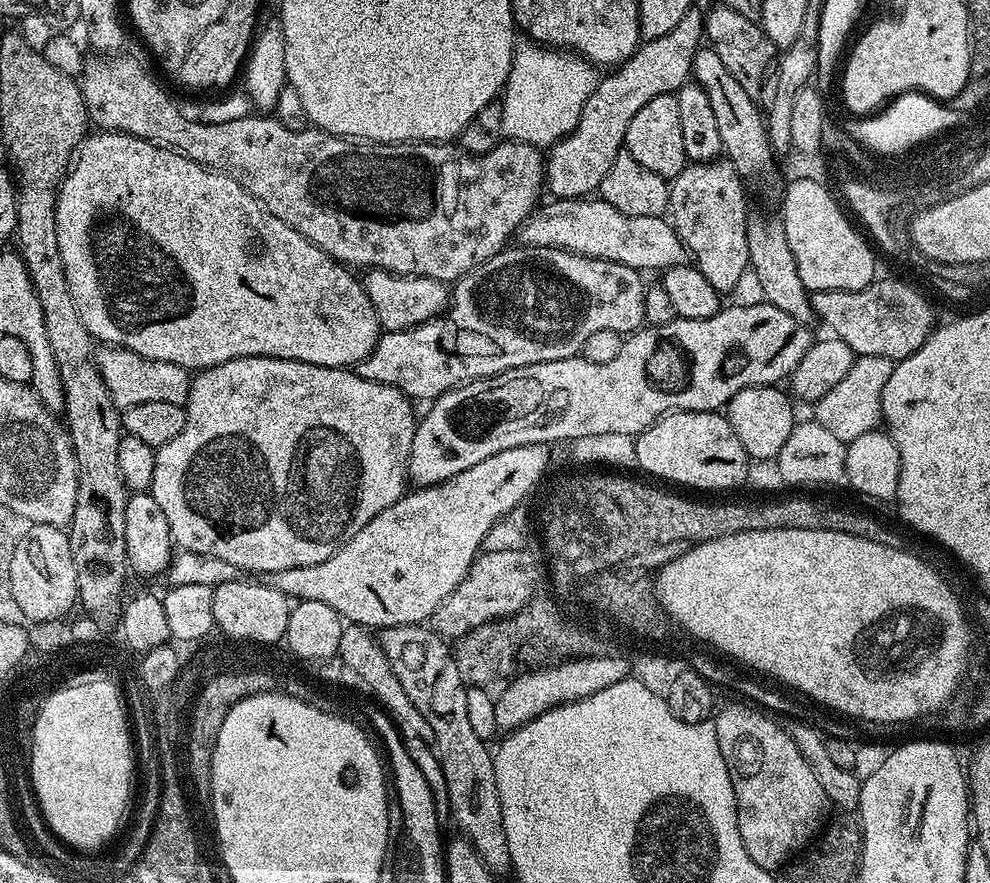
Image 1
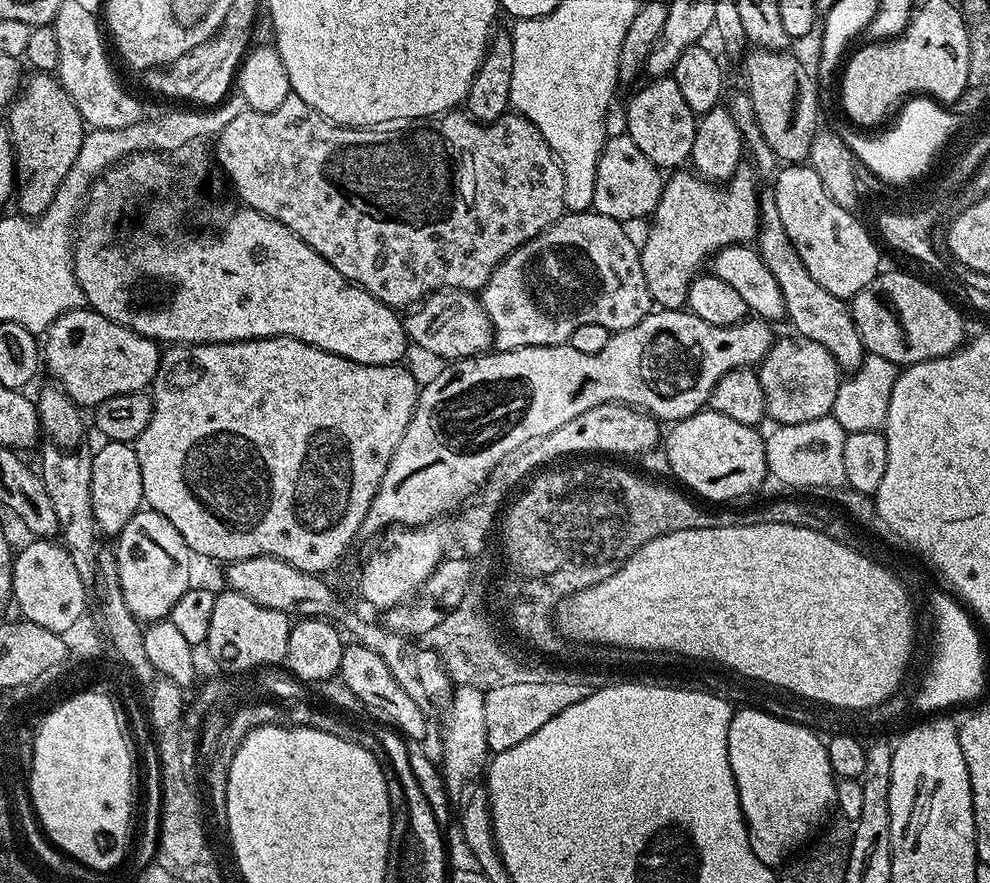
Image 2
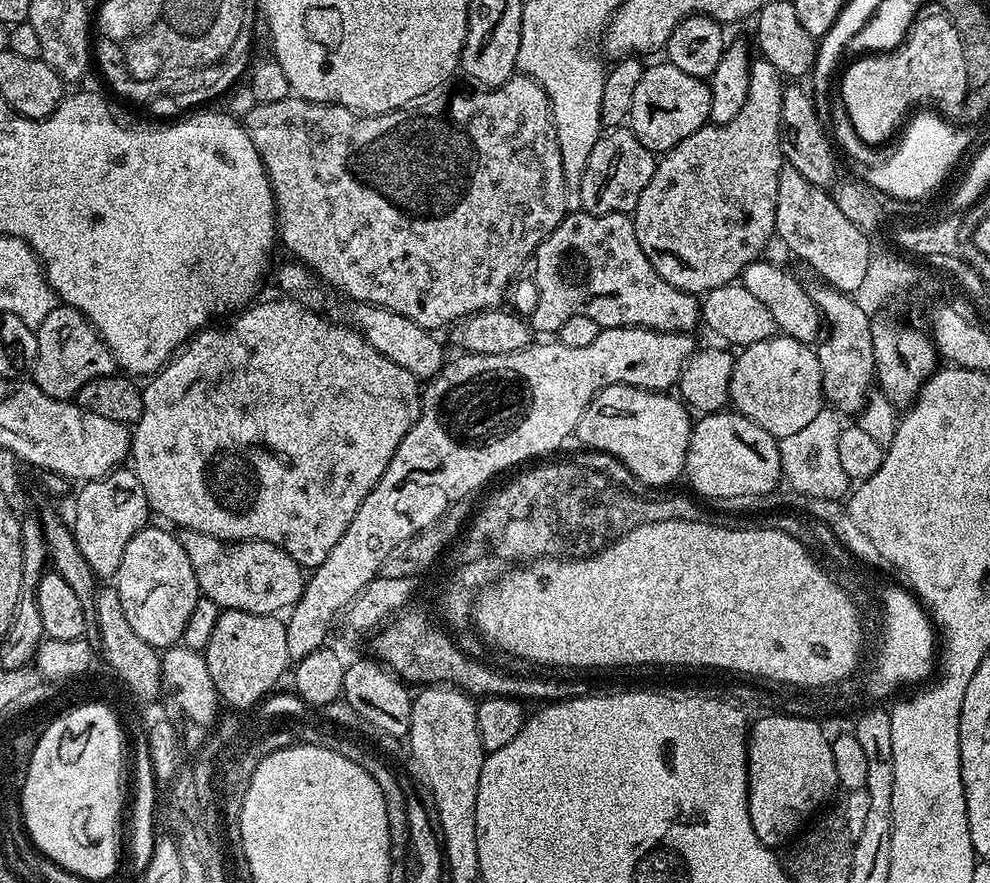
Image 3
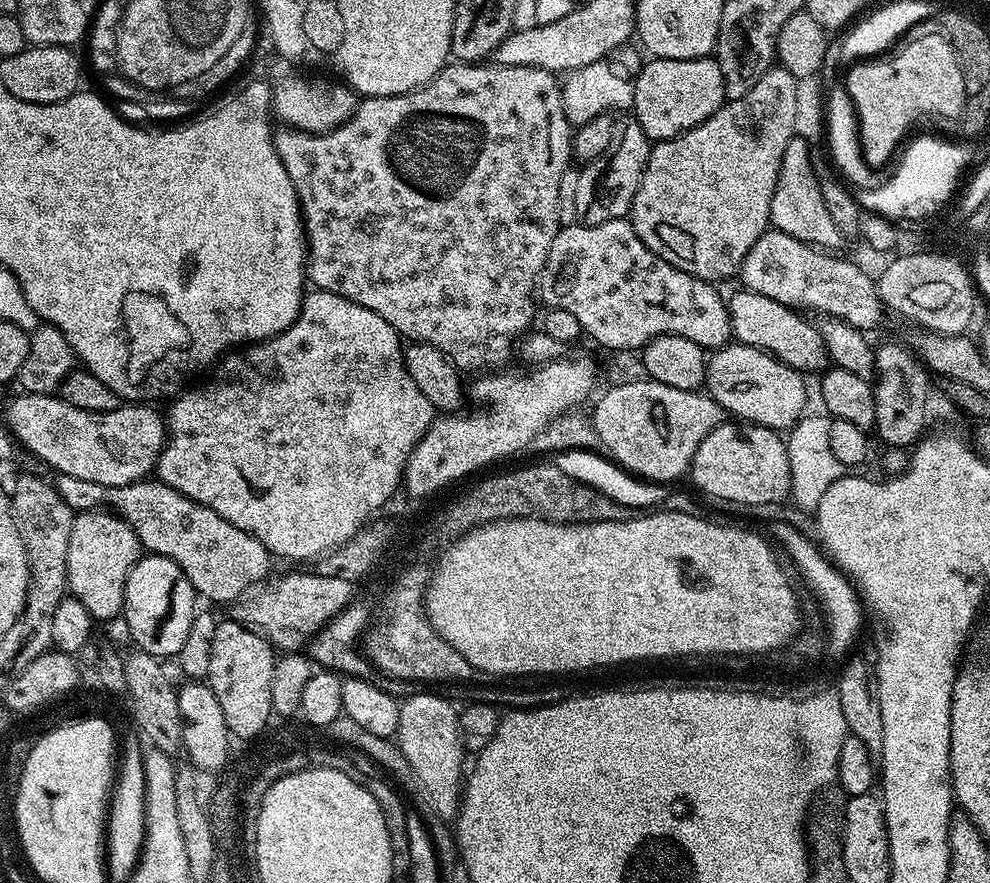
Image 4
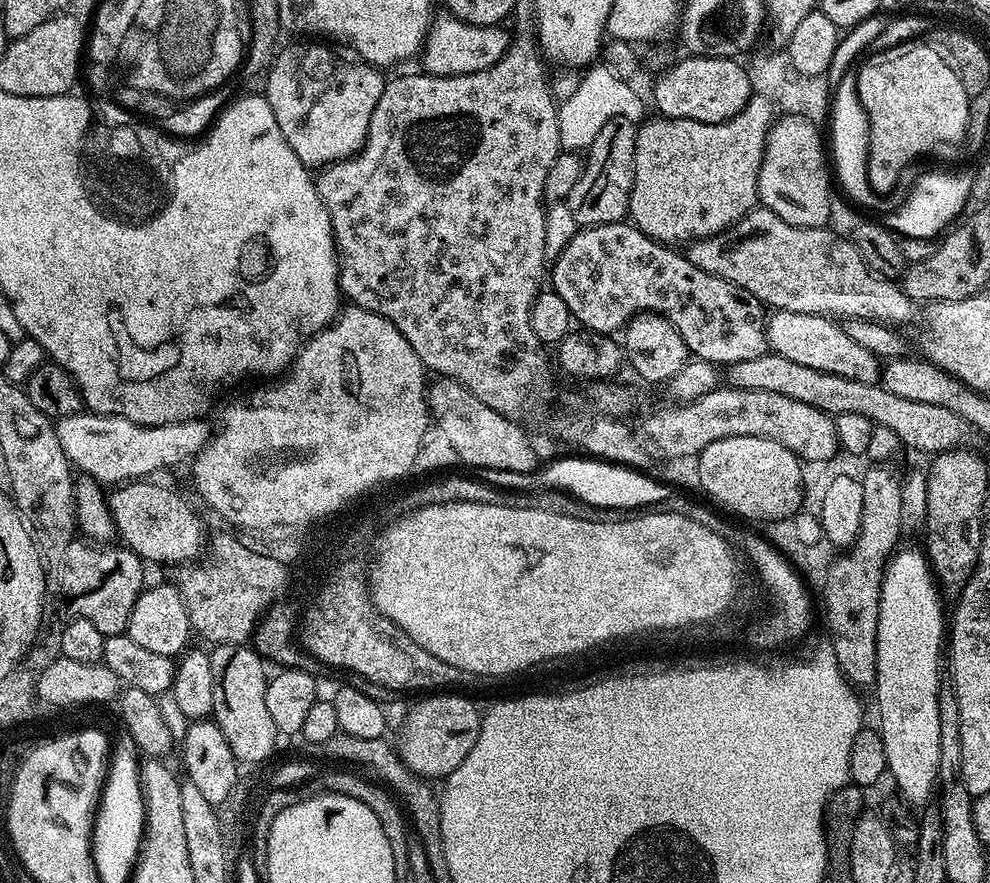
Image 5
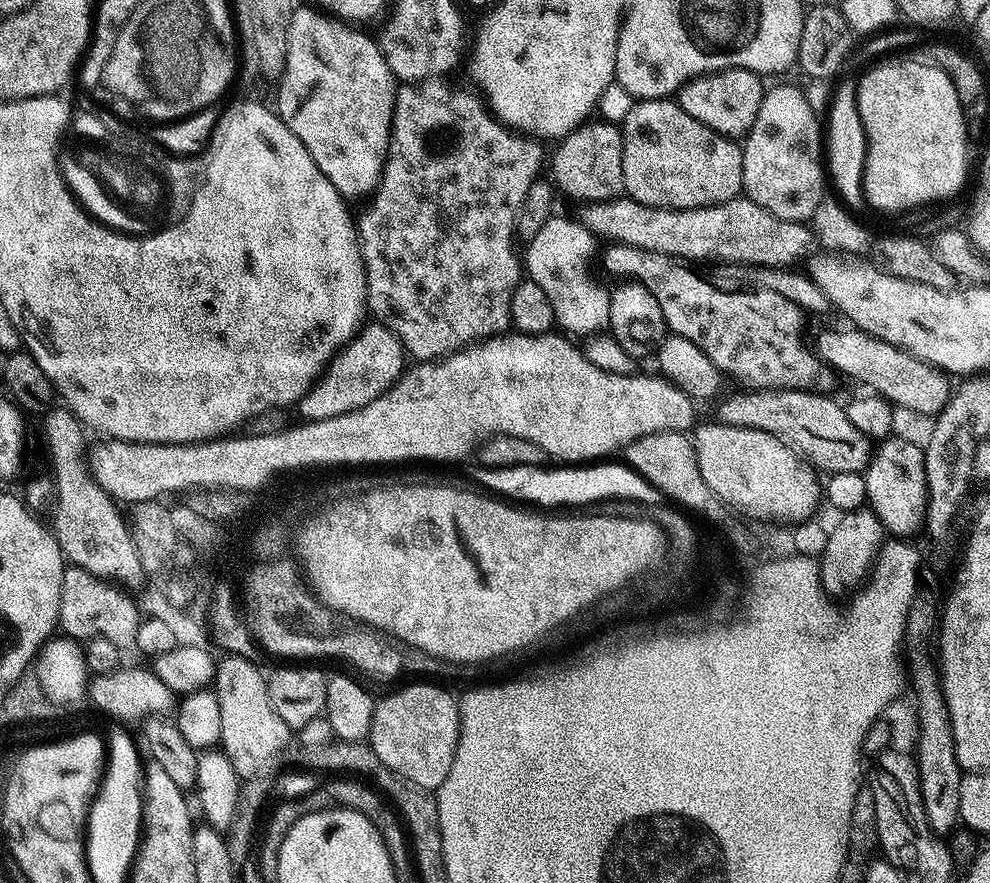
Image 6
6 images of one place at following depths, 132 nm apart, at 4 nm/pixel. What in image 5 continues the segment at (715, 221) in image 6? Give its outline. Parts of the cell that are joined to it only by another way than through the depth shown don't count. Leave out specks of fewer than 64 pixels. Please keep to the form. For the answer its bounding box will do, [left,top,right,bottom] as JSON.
[687,206,913,326]

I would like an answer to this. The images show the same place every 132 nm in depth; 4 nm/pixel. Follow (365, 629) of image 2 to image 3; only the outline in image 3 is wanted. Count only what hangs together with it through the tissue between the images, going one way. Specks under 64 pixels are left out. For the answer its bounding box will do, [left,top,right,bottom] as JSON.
[180,529,305,616]

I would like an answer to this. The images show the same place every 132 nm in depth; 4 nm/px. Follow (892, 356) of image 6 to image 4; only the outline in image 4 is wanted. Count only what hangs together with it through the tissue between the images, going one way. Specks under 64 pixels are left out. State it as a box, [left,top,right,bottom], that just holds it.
[726,291,829,374]

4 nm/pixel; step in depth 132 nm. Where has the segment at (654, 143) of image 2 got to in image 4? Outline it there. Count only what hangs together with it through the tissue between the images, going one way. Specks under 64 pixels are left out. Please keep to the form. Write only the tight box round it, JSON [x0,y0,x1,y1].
[631,56,725,142]

